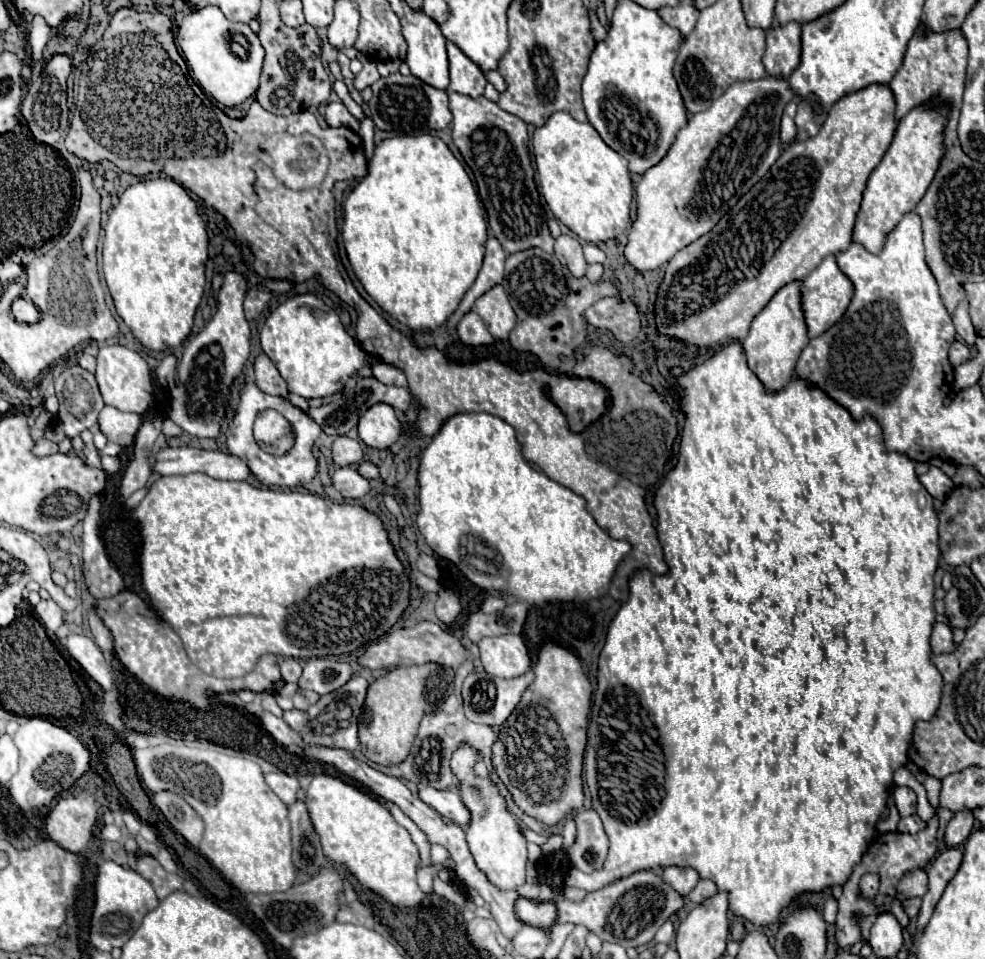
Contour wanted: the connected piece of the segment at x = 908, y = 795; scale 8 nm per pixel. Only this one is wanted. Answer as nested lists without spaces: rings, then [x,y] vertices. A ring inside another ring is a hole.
[[[895,787],[893,789],[893,797],[895,797],[895,805],[897,805],[901,817],[915,815],[917,799],[915,799],[915,791],[913,789],[909,789],[909,787]]]

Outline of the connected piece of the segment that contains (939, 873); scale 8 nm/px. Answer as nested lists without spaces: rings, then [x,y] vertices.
[[[949,847],[943,853],[939,853],[935,857],[935,861],[927,867],[927,875],[929,875],[929,891],[923,897],[923,905],[919,911],[919,919],[917,919],[917,929],[923,929],[925,923],[929,921],[939,897],[943,895],[943,889],[947,887],[947,883],[951,881],[951,877],[957,873],[959,865],[963,859],[963,851]]]

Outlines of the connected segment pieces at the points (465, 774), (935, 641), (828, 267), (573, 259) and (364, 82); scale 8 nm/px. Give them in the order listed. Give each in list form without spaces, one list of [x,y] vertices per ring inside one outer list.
[[[469,745],[459,747],[451,759],[451,769],[461,781],[459,795],[471,811],[471,825],[465,829],[467,845],[475,859],[475,865],[485,873],[485,877],[501,891],[513,891],[525,883],[527,841],[517,829],[515,817],[507,811],[505,799],[499,795],[497,787],[489,779],[477,779],[473,775],[471,769],[477,759],[479,759],[479,753]]]
[[[935,623],[931,635],[931,649],[933,653],[953,653],[957,649],[953,641],[953,631],[947,623]]]
[[[833,255],[825,257],[821,265],[801,281],[801,309],[803,309],[803,317],[807,325],[807,335],[815,339],[823,335],[831,325],[835,325],[845,313],[851,297],[853,297],[851,281],[841,273]]]
[[[559,235],[555,239],[555,255],[575,277],[585,275],[587,261],[583,257],[581,243],[573,235]]]
[[[357,53],[357,59],[363,63],[363,71],[359,75],[355,75],[355,89],[363,91],[365,87],[373,85],[381,75],[375,67],[375,61],[371,61],[371,57],[367,57],[367,53]]]

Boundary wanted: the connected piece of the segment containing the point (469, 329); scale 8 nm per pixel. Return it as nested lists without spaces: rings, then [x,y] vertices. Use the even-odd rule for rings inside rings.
[[[469,311],[457,325],[457,335],[459,339],[465,343],[465,345],[473,345],[473,347],[479,347],[479,345],[491,345],[493,343],[493,337],[491,333],[487,331],[487,327],[483,325],[481,317],[475,313],[475,311]]]

